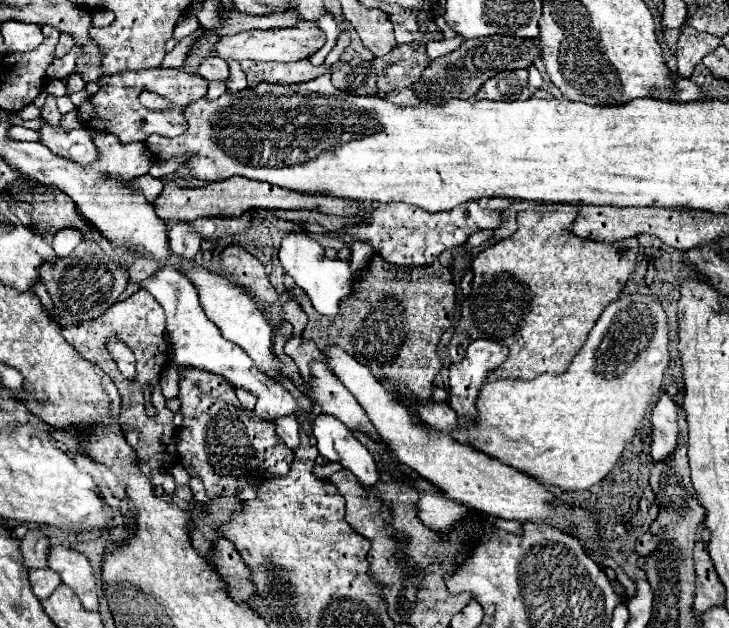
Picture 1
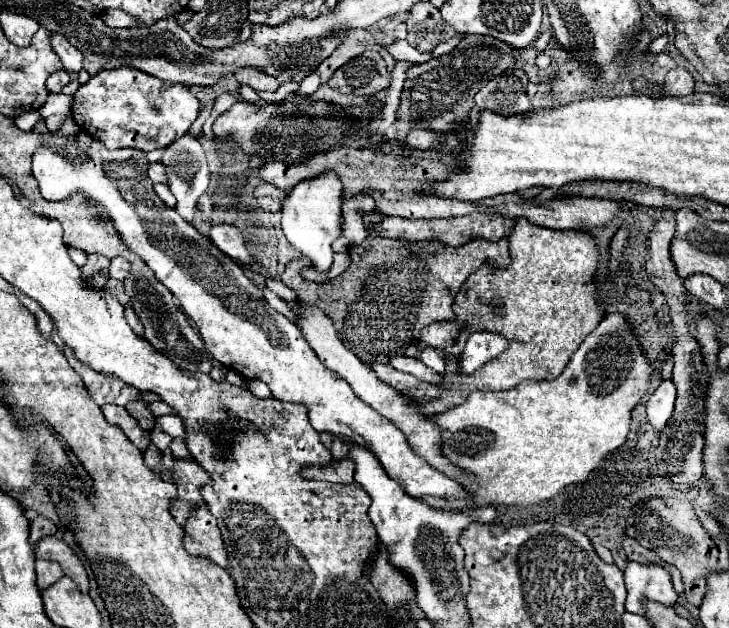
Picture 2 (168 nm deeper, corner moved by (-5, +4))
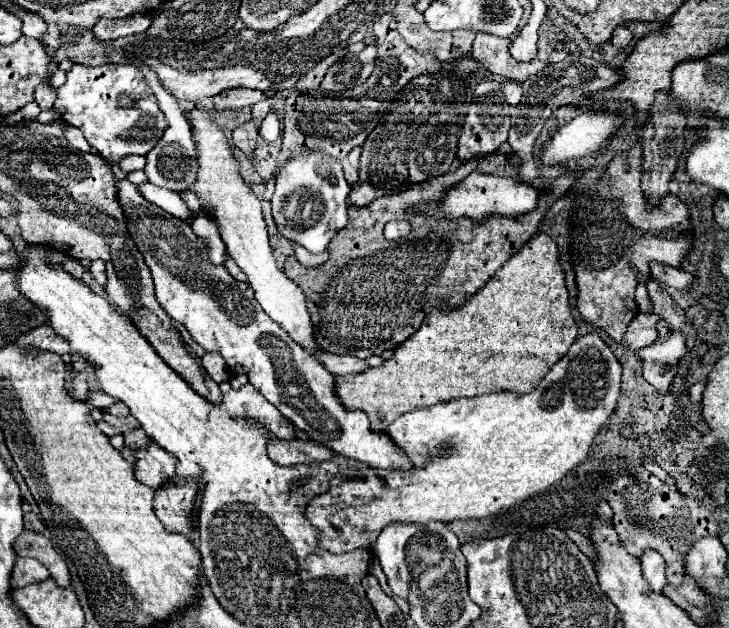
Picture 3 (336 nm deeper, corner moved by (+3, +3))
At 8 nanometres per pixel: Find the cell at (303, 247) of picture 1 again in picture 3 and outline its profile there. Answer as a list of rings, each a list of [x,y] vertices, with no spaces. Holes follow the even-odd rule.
[[[308,151],[284,161],[278,169],[276,189],[270,201],[278,231],[286,239],[304,245],[308,251],[322,253],[332,237],[348,223],[348,193],[350,185],[344,179],[344,171],[338,159],[328,157],[320,151]]]

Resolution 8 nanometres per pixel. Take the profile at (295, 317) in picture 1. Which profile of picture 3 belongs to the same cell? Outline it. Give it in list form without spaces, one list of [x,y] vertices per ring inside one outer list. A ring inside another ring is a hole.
[[[142,183],[142,185],[138,185],[138,189],[146,201],[172,213],[174,217],[178,217],[182,221],[188,221],[188,217],[194,217],[178,193],[172,193],[170,189],[164,189],[164,187],[156,187],[152,183]]]

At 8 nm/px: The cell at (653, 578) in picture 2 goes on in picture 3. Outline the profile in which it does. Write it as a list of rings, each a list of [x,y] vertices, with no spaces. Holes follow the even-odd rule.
[[[648,549],[642,553],[640,561],[642,561],[642,573],[650,581],[652,591],[662,593],[662,587],[668,583],[666,575],[664,575],[664,569],[666,569],[664,557],[660,553],[656,553],[654,549]]]

